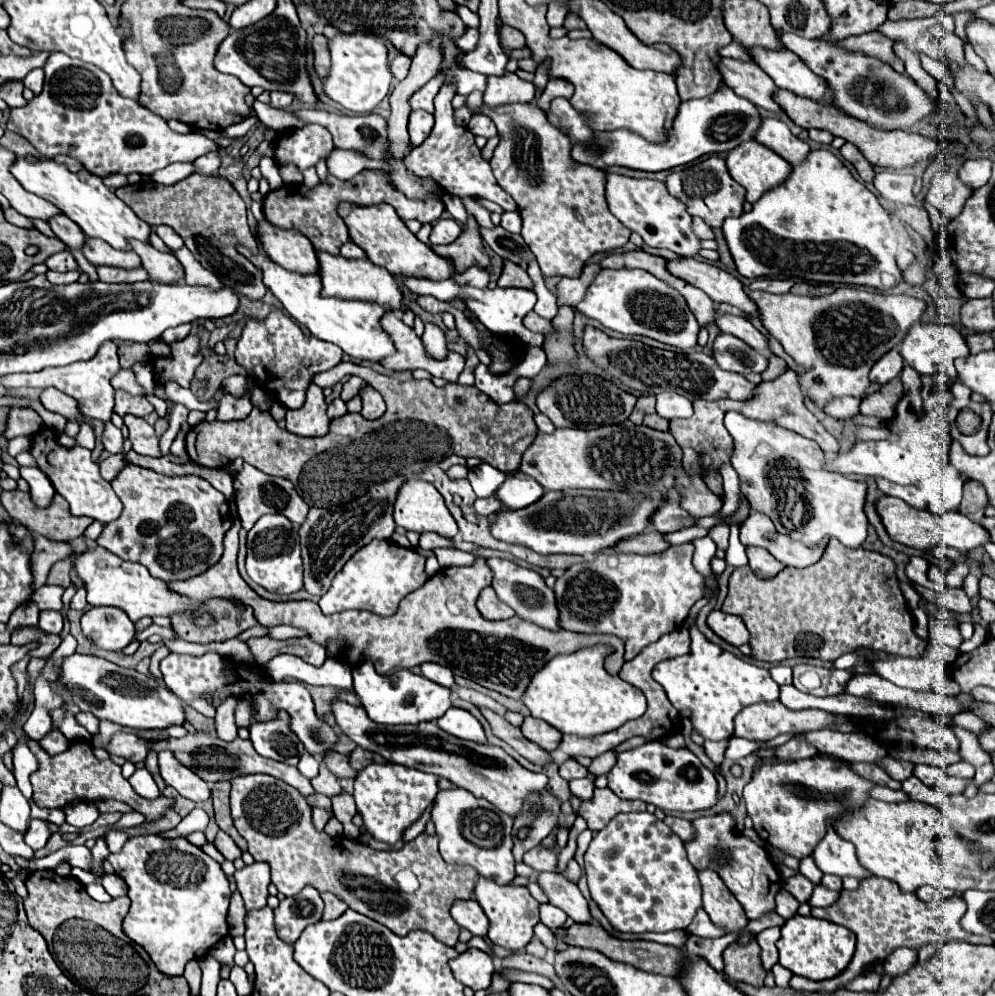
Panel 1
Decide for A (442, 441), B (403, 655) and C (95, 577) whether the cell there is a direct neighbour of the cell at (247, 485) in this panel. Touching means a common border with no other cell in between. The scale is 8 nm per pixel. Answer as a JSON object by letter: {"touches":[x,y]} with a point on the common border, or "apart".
{"A":{"touches":[281,477]},"B":{"touches":[239,519]},"C":"apart"}

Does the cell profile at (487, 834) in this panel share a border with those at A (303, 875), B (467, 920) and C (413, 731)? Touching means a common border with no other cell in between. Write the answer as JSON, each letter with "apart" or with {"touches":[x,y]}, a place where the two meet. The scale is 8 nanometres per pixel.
{"A":{"touches":[453,862]},"B":"apart","C":{"touches":[485,799]}}

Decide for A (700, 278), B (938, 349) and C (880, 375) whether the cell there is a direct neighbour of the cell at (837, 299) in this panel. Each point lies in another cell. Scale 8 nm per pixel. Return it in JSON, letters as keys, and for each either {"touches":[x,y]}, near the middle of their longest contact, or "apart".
{"A":{"touches":[752,301]},"B":{"touches":[905,335]},"C":{"touches":[877,360]}}

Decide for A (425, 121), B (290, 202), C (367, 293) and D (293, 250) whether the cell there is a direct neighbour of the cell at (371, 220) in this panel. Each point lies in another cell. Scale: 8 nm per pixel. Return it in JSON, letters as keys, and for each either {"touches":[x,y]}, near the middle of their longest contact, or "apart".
{"A":"apart","B":{"touches":[363,205]},"C":{"touches":[380,266]},"D":"apart"}

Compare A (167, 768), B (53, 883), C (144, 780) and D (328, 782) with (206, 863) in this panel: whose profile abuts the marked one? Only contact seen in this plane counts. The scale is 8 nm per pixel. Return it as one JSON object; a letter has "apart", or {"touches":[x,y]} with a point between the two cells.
{"A":"apart","B":{"touches":[124,916]},"C":"apart","D":"apart"}

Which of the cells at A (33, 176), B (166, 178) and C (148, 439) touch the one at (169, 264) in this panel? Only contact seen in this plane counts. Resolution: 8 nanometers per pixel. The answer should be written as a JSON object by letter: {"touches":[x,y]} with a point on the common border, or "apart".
{"A":{"touches":[135,239]},"B":"apart","C":"apart"}

